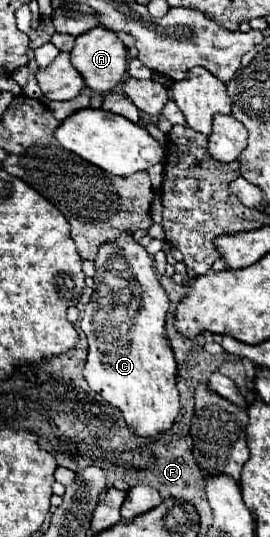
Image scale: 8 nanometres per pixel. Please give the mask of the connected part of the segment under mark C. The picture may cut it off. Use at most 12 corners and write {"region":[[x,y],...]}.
{"region":[[132,233],[98,249],[84,379],[138,435],[180,405],[168,295]]}

